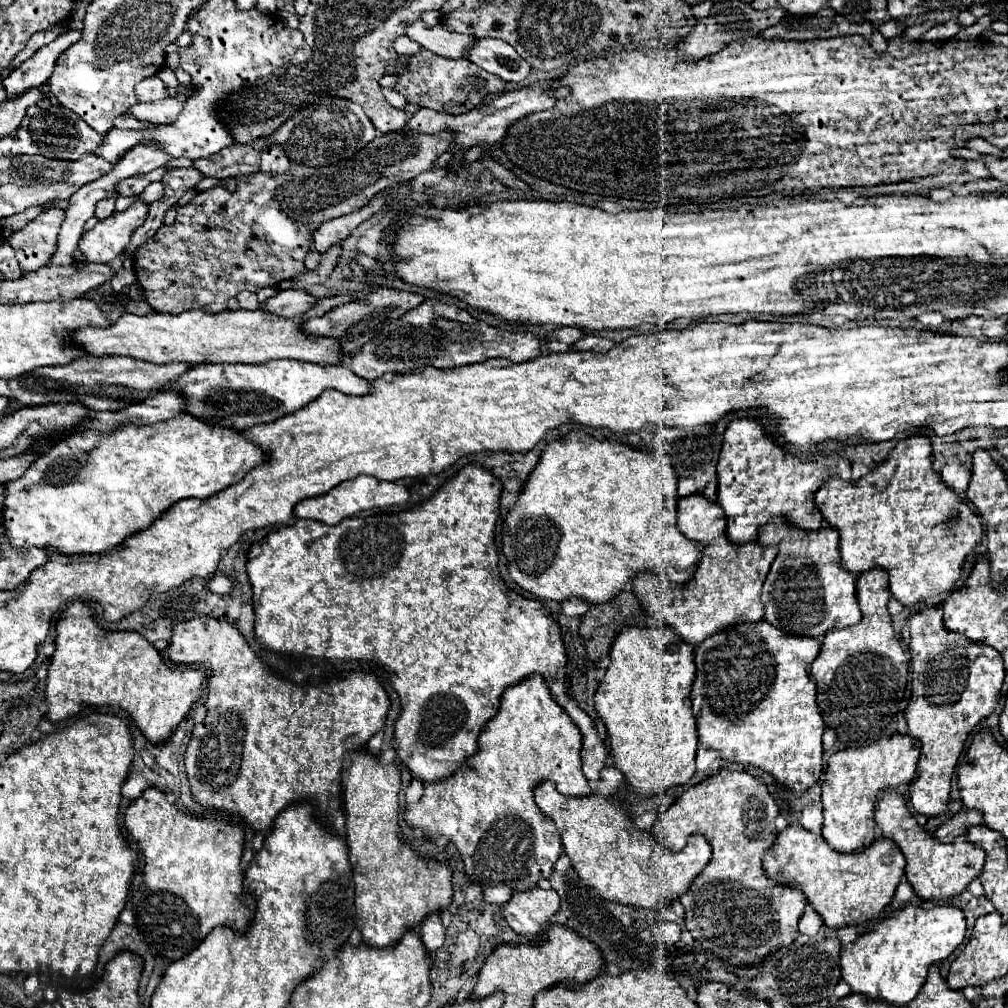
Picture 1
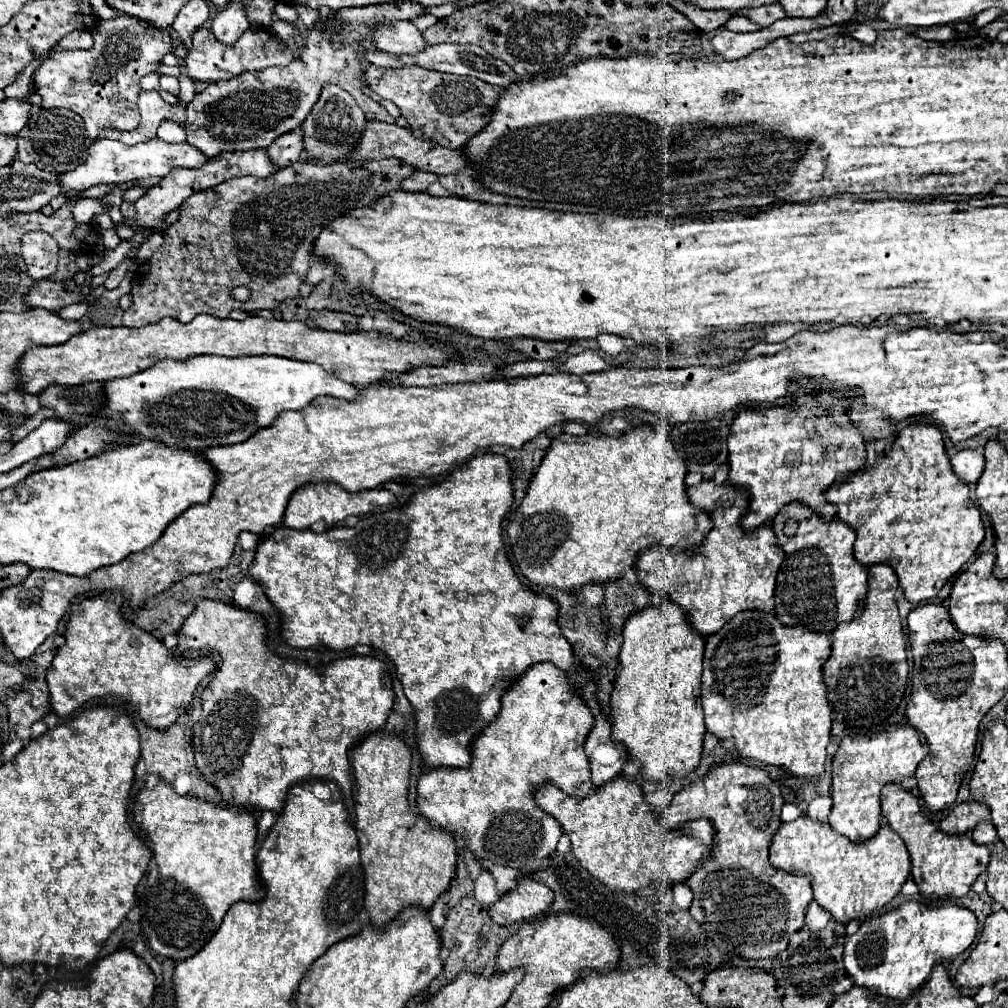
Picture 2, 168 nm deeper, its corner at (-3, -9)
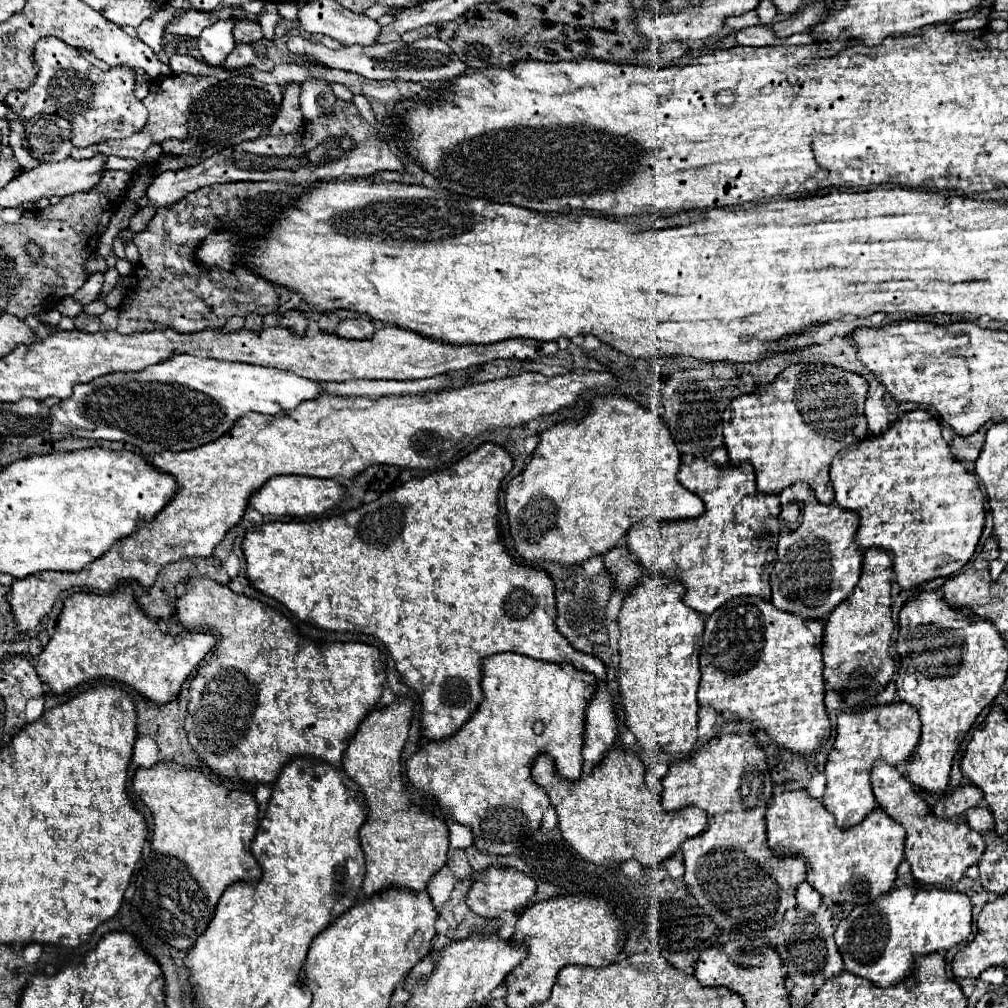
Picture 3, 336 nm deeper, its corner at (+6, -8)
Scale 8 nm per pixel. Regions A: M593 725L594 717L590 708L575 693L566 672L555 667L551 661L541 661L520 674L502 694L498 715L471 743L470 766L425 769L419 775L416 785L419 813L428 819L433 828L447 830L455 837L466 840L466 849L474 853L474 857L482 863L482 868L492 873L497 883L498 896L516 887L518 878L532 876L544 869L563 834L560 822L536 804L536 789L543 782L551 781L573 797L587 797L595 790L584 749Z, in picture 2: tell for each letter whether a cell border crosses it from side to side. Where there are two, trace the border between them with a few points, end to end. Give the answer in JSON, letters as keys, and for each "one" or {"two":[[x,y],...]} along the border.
{"A":"one"}

